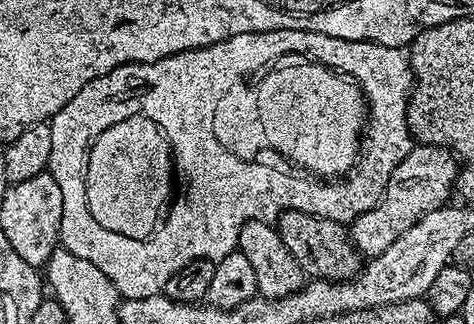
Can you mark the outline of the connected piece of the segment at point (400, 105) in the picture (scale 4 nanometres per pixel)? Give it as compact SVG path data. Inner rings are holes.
M265 30L264 32L237 34L219 44L185 50L153 62L122 64L101 78L93 78L93 82L85 85L49 121L53 134L53 147L49 150L47 171L61 190L59 244L65 250L69 250L69 254L83 258L85 262L91 262L93 266L97 266L97 270L101 270L101 274L105 274L105 278L113 282L113 286L123 300L132 300L160 295L165 282L169 282L169 277L177 274L181 266L189 266L189 262L194 260L217 262L236 251L239 246L241 226L247 220L275 222L285 211L300 211L350 226L354 220L361 218L361 214L373 210L373 206L381 202L381 194L385 194L385 186L389 178L393 178L393 170L397 170L397 166L401 166L403 159L411 153L413 137L407 128L407 97L411 95L412 83L411 57L403 48L390 48L368 40L346 40L322 36L309 30ZM282 56L322 64L350 78L362 92L367 115L365 135L358 145L358 159L354 167L338 181L340 184L320 182L315 178L311 178L307 184L306 175L303 175L304 177L290 176L287 172L274 172L269 165L261 164L258 159L238 160L233 154L216 148L211 136L207 136L206 122L213 103L218 100L219 93L232 88L233 82L240 73L246 72L250 78L254 77L268 66L282 61ZM135 115L152 119L158 125L160 132L166 136L168 145L174 148L175 144L174 171L179 176L183 175L183 180L187 183L183 188L183 193L179 197L176 195L170 201L161 223L145 240L130 240L125 234L103 229L89 212L89 202L86 201L87 156L90 154L91 144L107 127Z

